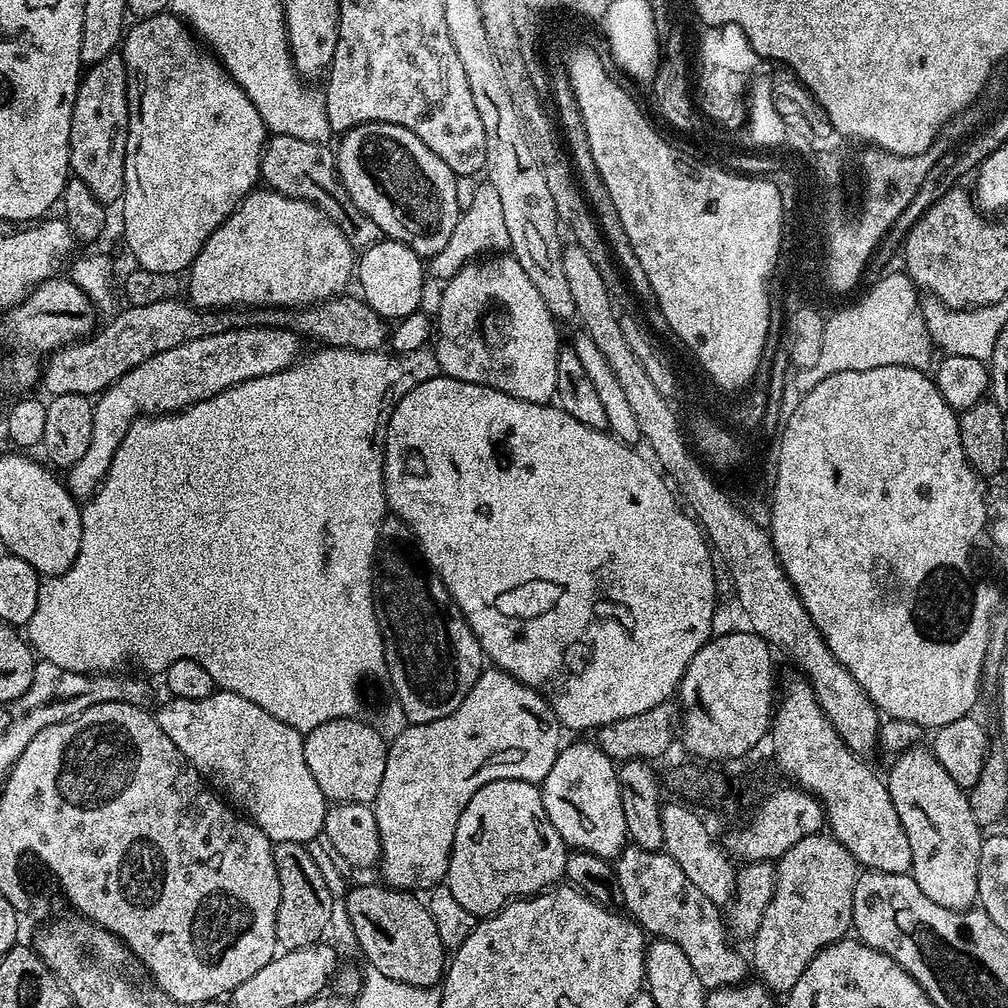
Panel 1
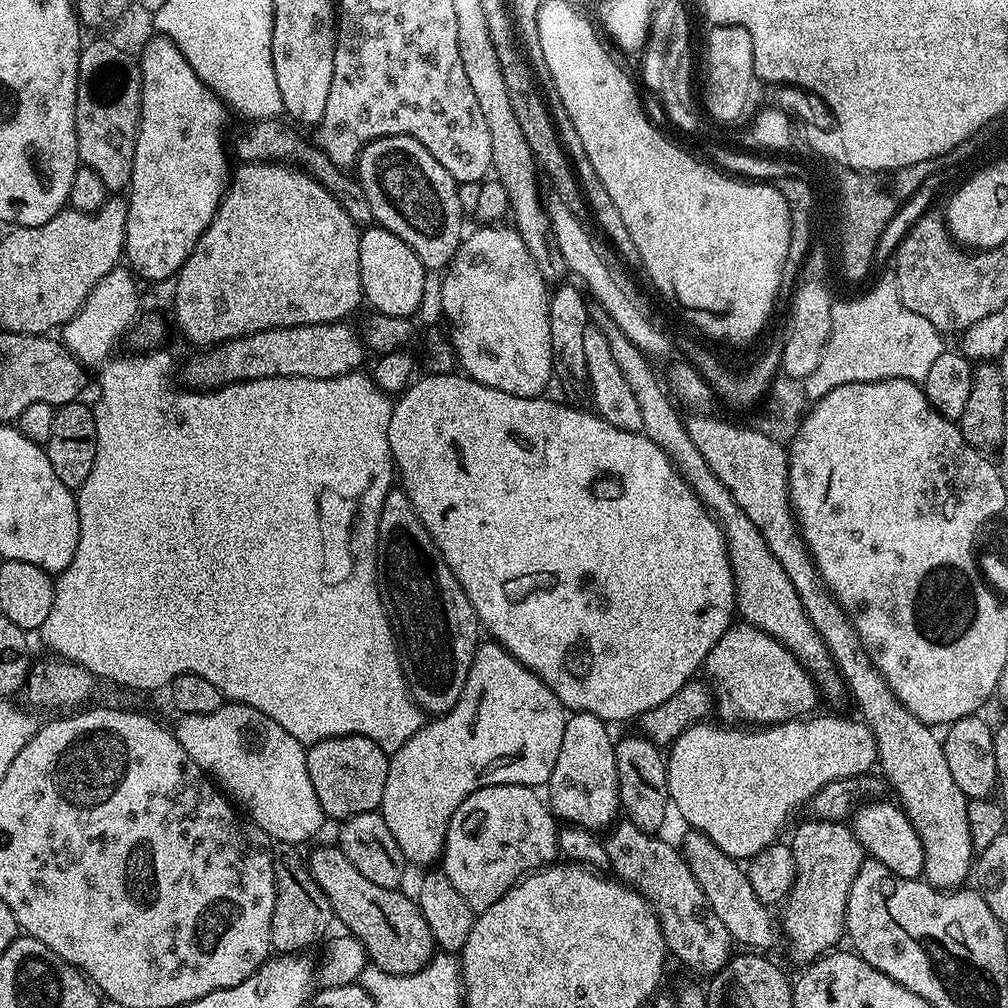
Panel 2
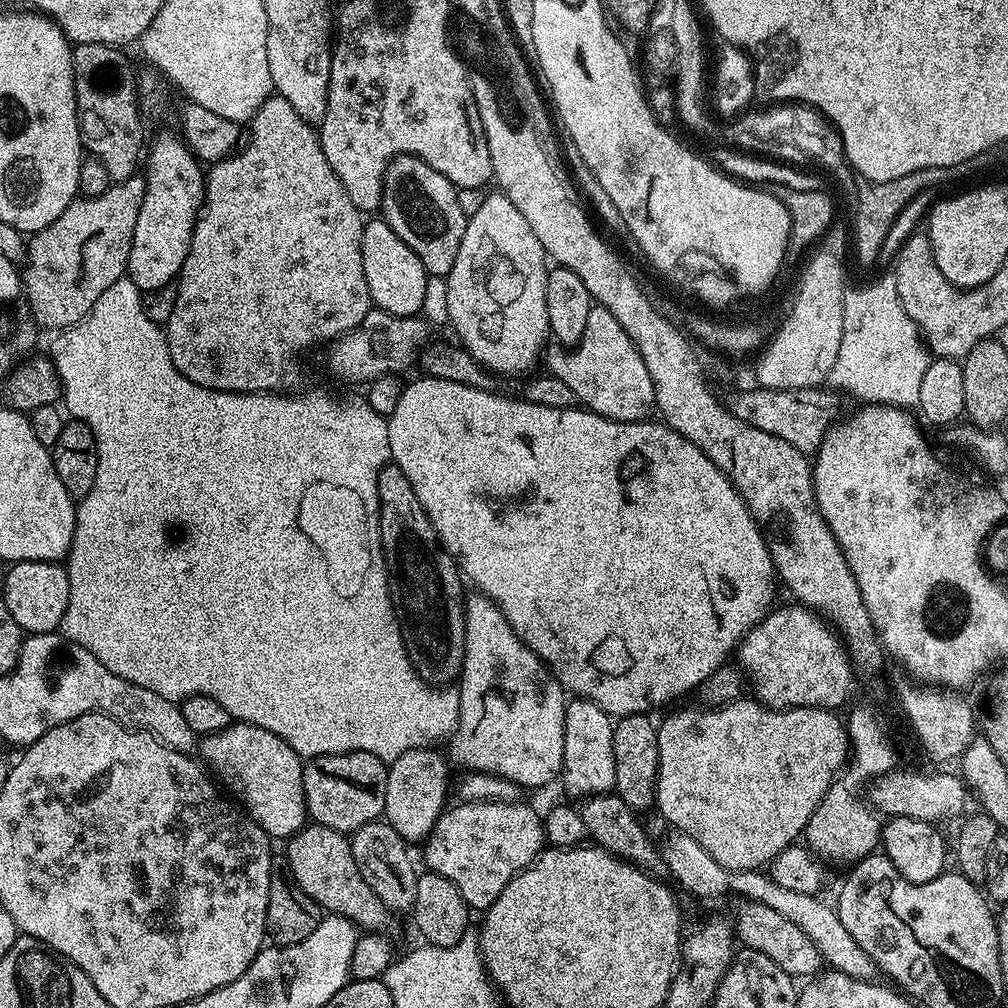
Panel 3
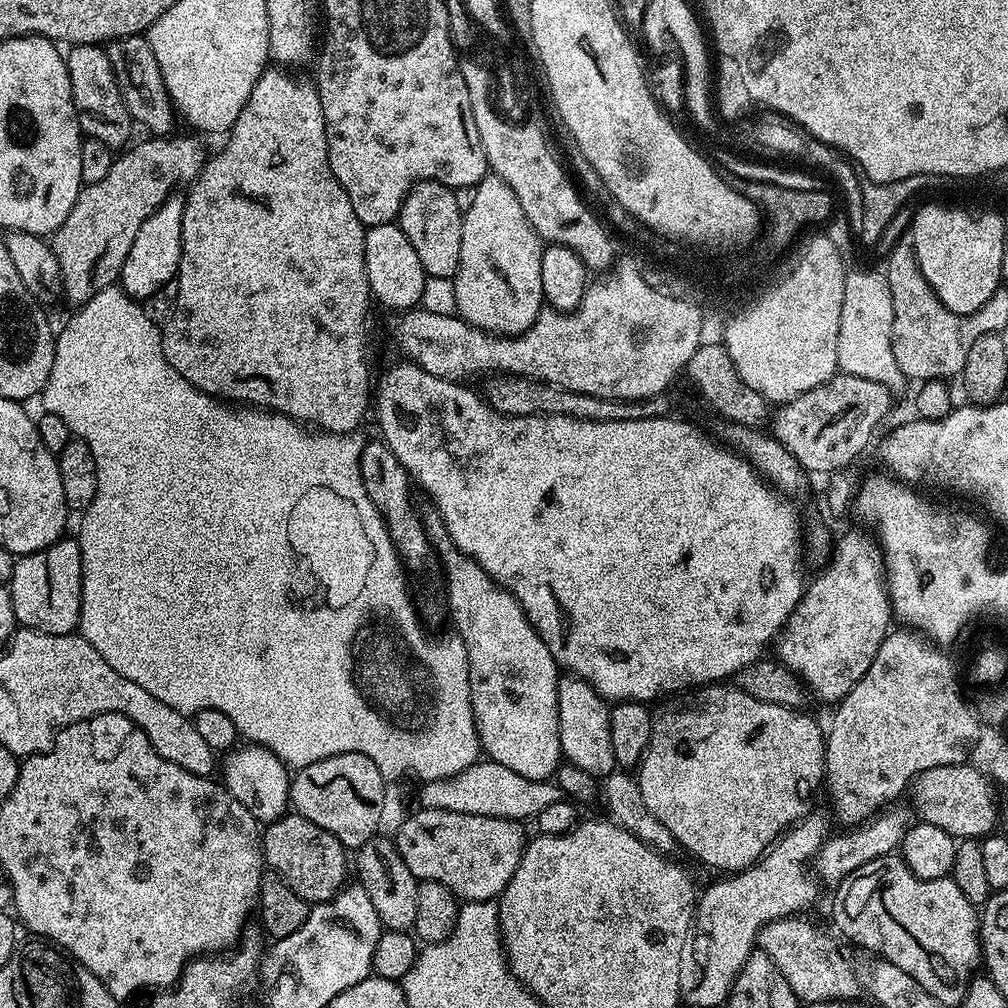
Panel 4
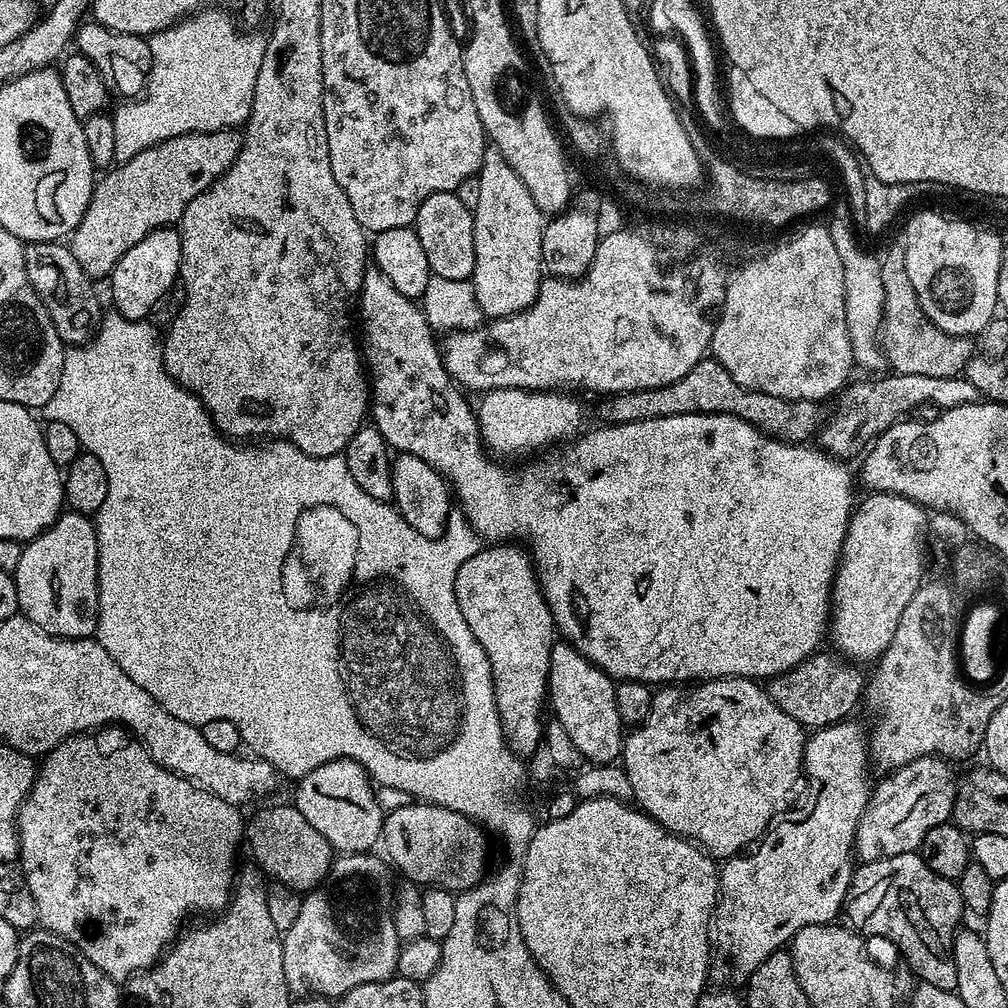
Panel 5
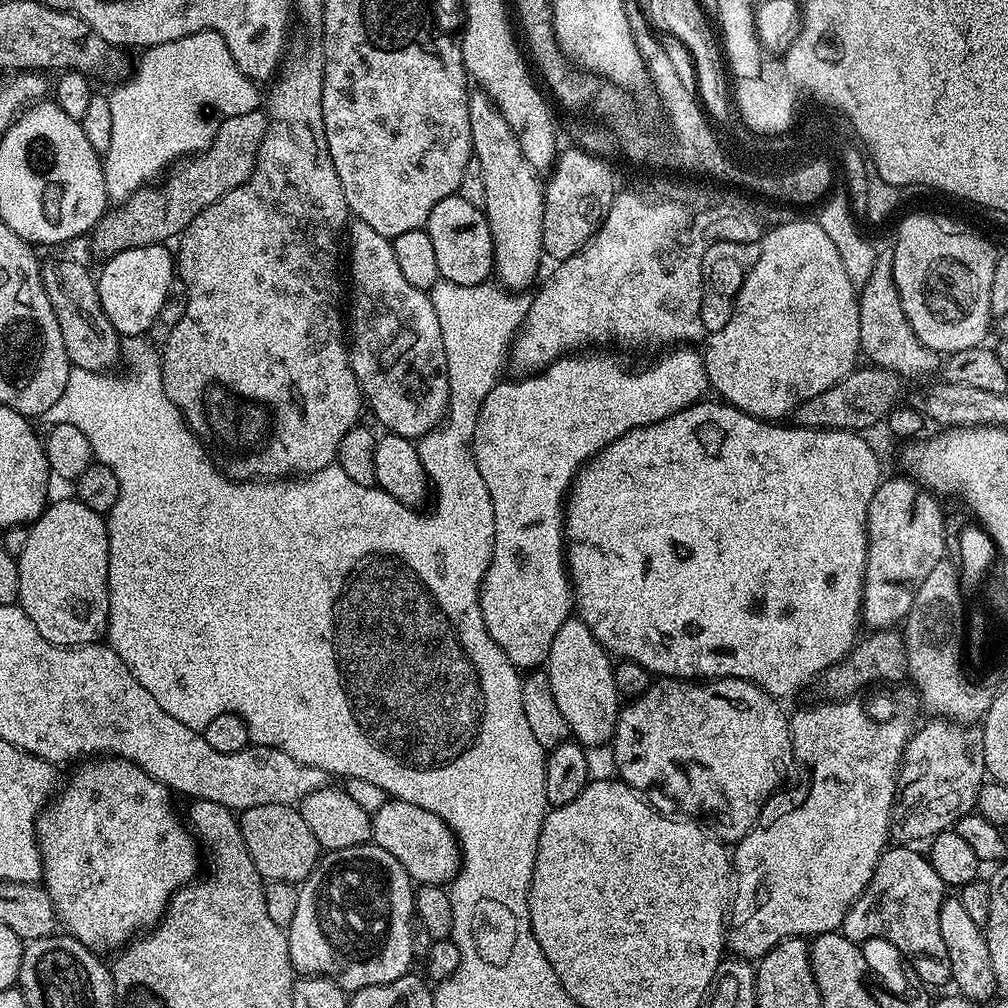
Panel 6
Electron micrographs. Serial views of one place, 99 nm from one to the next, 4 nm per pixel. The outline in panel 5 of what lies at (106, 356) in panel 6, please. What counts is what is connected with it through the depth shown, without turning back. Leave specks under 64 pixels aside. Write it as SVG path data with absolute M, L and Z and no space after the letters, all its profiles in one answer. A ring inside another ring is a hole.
M55 240L28 242L24 244L24 257L26 278L30 278L30 286L34 286L46 314L50 314L58 330L58 338L68 346L85 344L91 340L94 335L93 326L99 325L102 319L100 300L92 285L95 284L93 277L84 273L78 258L74 258L71 247Z

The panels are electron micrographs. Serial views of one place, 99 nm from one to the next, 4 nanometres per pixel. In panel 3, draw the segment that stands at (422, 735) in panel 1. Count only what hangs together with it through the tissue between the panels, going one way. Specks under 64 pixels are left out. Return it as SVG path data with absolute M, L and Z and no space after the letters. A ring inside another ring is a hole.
M472 594L464 602L464 665L460 667L458 677L458 691L460 693L460 717L458 726L450 737L452 744L452 760L456 764L461 764L462 769L468 772L485 772L488 775L498 775L504 779L519 785L521 789L540 788L543 784L548 784L552 779L561 775L564 766L564 733L562 731L562 705L566 700L566 693L562 685L556 681L555 676L548 671L548 665L541 660L530 646L526 646L514 634L510 622L502 614L502 610L488 596ZM435 747L415 748L388 764L384 816L407 842L423 842L434 830L438 818L446 811L448 764Z

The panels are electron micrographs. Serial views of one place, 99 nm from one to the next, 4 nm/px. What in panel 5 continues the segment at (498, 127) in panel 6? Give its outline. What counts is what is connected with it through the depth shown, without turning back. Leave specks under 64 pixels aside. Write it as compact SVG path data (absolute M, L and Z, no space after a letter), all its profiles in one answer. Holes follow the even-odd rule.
M485 147L484 161L480 163L478 175L479 203L477 208L472 210L472 289L485 317L512 316L536 301L544 266L542 234L546 216L530 196L530 190L526 190L522 178L518 178L518 174L514 174L514 170L510 170L508 163L500 157L497 148Z

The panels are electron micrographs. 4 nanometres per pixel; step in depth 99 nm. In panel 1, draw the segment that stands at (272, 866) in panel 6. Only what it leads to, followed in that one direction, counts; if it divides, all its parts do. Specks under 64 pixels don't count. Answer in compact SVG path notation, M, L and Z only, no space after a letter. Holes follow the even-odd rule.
M383 883L360 884L348 892L348 901L344 908L348 911L348 924L356 935L356 944L365 956L367 967L386 974L386 978L394 978L394 982L402 982L406 986L437 987L443 981L446 971L446 949L442 946L442 938L438 938L438 930L434 926L434 918L430 918L430 910L423 899L420 900L415 891L402 888L389 888Z

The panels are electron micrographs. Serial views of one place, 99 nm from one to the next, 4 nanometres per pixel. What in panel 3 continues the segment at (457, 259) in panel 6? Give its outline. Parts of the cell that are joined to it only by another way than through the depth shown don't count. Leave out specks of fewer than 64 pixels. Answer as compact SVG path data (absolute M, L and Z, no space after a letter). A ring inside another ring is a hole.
M396 156L384 171L383 219L388 221L394 234L398 234L398 238L402 238L402 242L418 254L429 276L448 277L454 258L458 258L458 246L462 246L462 234L468 225L468 217L458 206L456 192L456 185L438 174L434 166L426 166L426 162L417 156Z

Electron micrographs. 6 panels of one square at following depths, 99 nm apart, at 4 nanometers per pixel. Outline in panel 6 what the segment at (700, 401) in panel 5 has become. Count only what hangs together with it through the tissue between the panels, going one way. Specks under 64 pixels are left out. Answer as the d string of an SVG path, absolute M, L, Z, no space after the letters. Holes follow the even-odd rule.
M875 366L857 367L848 372L830 390L814 394L804 404L799 404L794 413L795 423L801 428L846 428L865 430L883 421L893 408L897 407L902 377L896 373Z

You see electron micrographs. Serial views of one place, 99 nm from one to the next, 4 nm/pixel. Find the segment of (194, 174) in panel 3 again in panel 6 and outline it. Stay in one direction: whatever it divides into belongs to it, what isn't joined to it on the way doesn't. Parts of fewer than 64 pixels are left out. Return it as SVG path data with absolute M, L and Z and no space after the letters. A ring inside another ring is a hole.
M147 244L113 252L105 259L108 261L104 269L98 272L96 289L102 310L121 337L151 333L174 279L174 256L166 249L164 244Z

